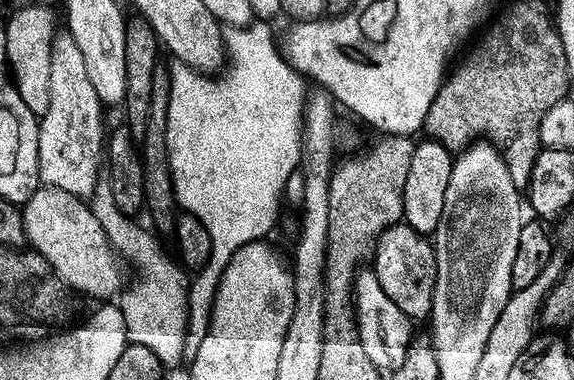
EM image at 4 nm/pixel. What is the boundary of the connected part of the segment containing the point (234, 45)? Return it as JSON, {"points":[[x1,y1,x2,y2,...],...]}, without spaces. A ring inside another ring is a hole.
{"points":[[258,25,225,31,224,54,228,65,217,76,207,76,185,64,175,65,175,70,171,69,168,74,170,95,166,98,166,148,175,201,185,213,196,216,204,224,210,238,208,266,199,271,197,279,193,279,188,288,189,312,182,353,186,362,195,358,207,334,215,288,223,267,244,244,268,236,266,234,276,222,274,204,282,200,288,176,297,171,303,161,303,110,308,97,308,84,303,75,290,67,265,28]]}

